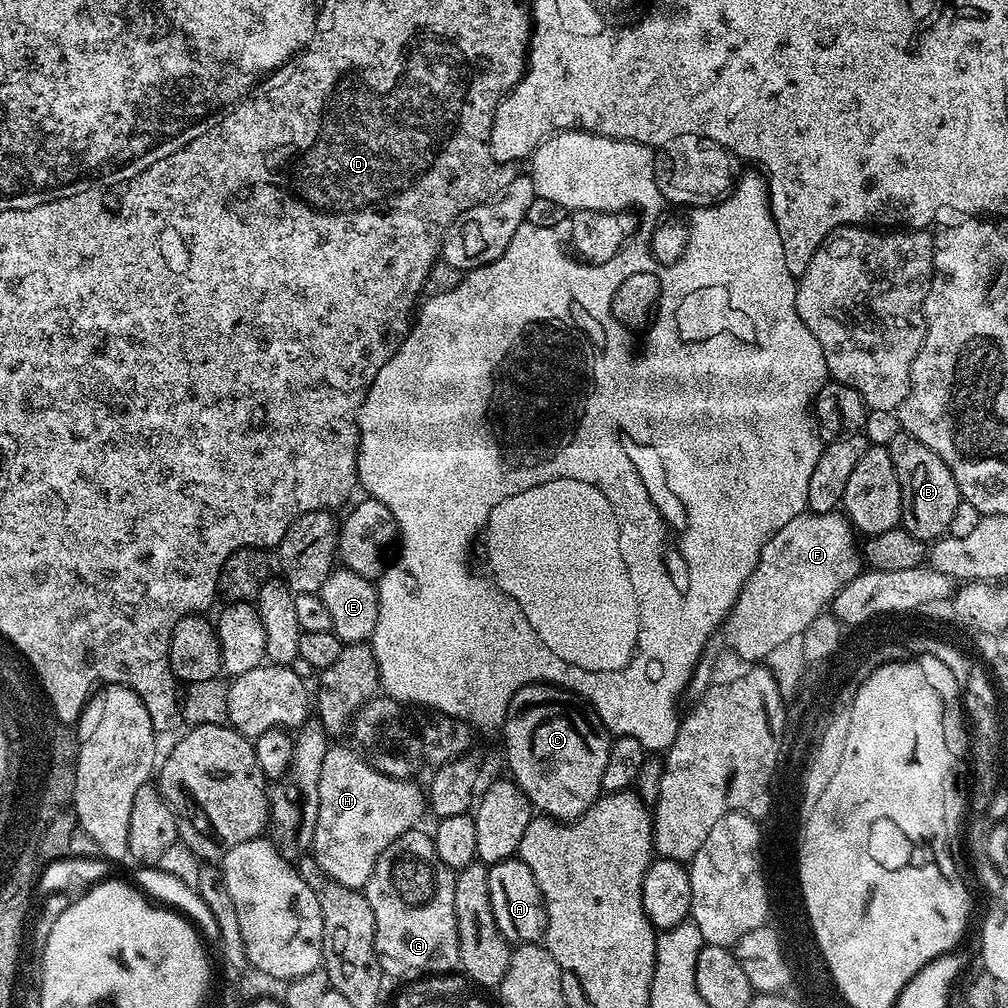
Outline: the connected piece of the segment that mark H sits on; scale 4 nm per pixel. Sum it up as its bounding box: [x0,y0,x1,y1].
[311,743,426,889]

